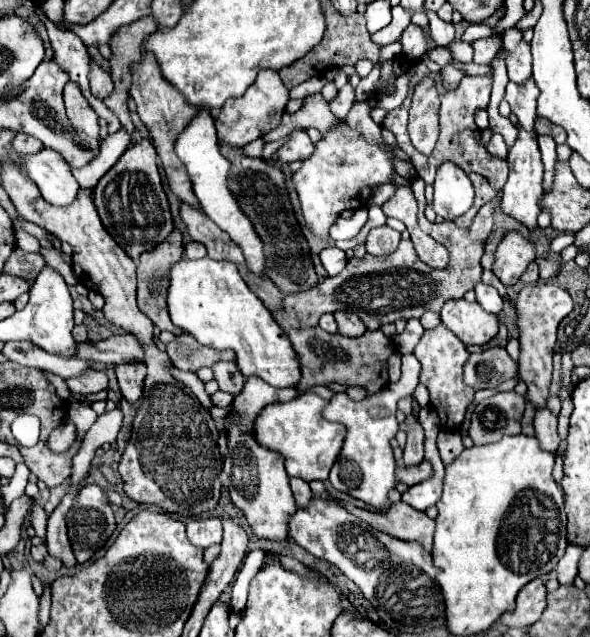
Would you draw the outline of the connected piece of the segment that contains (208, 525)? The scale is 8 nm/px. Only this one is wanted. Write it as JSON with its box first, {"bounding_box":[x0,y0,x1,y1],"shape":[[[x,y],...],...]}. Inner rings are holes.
{"bounding_box":[187,517,221,549],"shape":[[[207,517],[207,519],[191,519],[187,523],[187,537],[193,545],[205,549],[213,543],[221,543],[221,519]]]}

